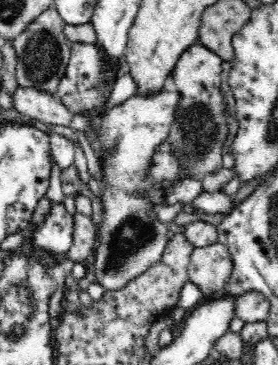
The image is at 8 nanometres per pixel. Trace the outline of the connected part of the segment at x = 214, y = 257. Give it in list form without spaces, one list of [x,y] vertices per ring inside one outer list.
[[[217,242],[211,246],[195,247],[187,269],[189,281],[198,286],[205,301],[225,286],[232,269],[227,247]]]

